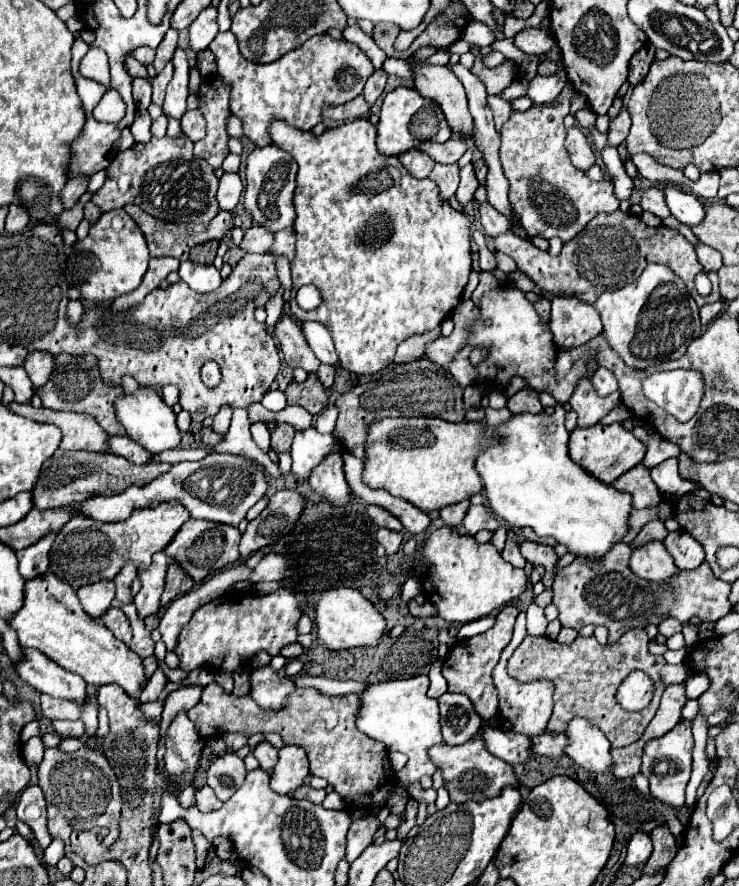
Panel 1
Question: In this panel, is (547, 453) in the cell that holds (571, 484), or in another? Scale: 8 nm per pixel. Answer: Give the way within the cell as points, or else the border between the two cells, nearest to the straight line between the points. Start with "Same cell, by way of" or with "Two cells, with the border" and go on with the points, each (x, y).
Same cell, by way of (553, 475)

